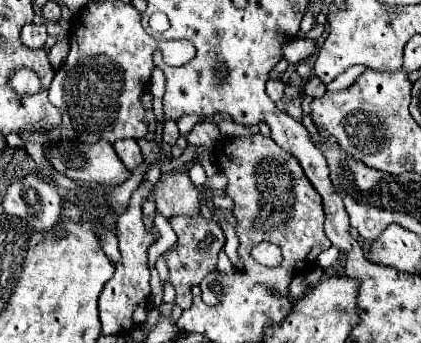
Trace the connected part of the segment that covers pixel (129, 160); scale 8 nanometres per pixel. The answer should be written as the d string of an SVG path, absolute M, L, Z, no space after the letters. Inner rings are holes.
M118 140L114 144L114 150L116 150L116 154L120 156L120 160L124 162L124 166L128 170L134 170L144 162L144 156L142 156L140 146L138 146L136 140Z

